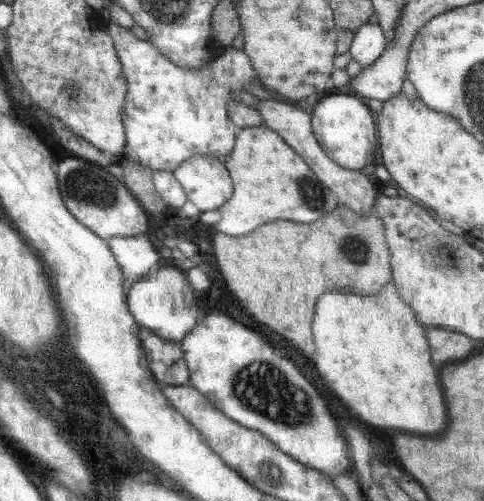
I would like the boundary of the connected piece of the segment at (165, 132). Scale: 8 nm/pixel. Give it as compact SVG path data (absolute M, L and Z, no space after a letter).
M117 23L103 24L106 32L117 36L121 60L125 60L127 103L124 104L124 124L127 146L123 154L154 170L173 172L193 155L215 155L223 162L236 146L239 126L231 119L231 92L244 90L245 84L259 82L259 73L251 57L232 46L211 63L196 71L181 68L170 61L153 43L141 40Z

